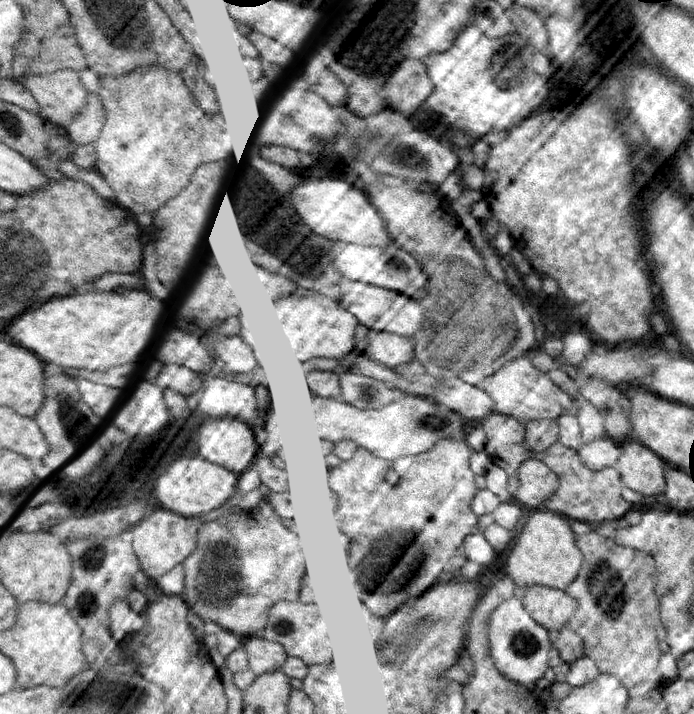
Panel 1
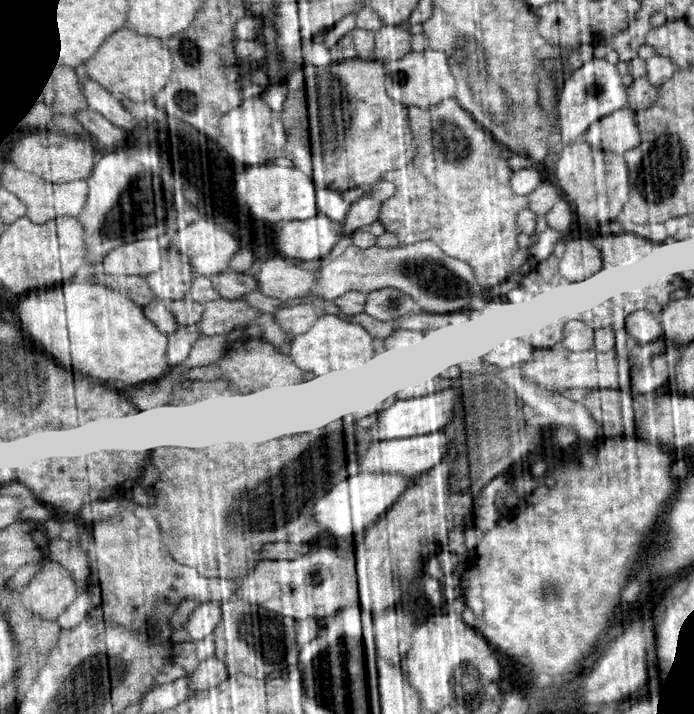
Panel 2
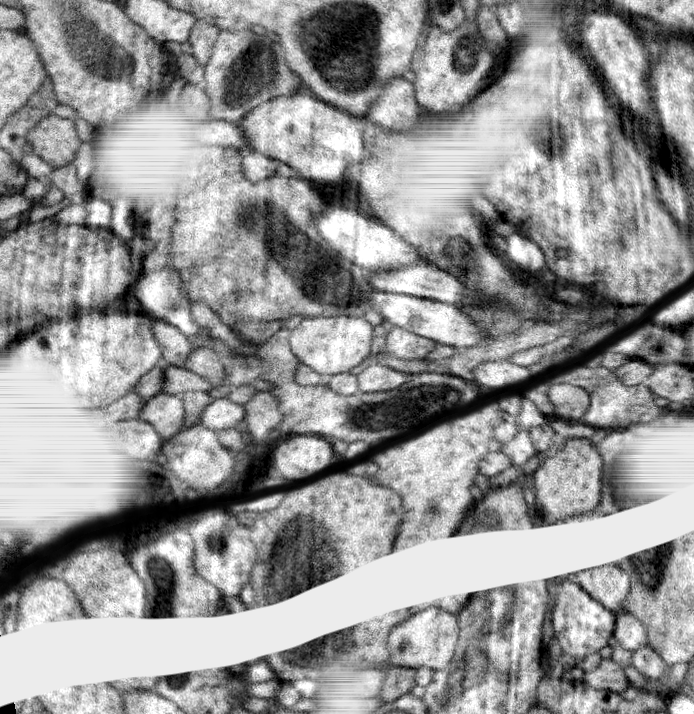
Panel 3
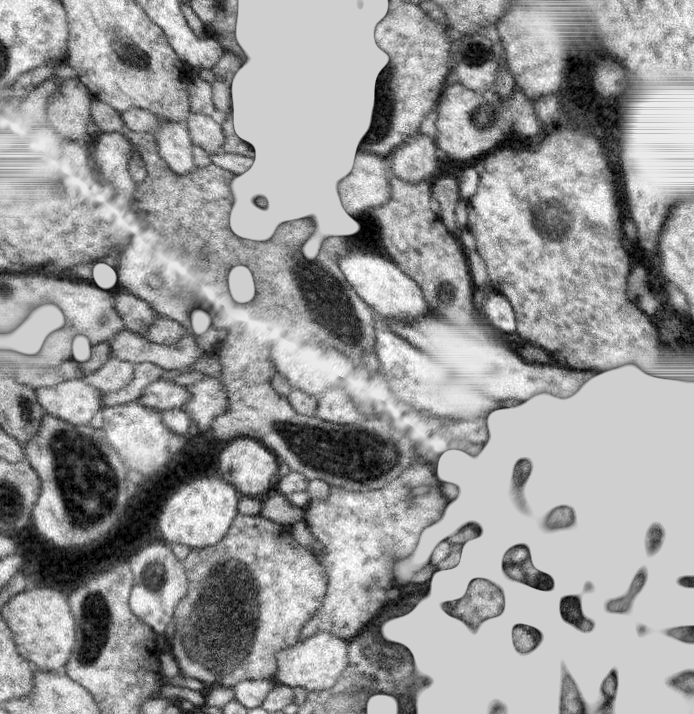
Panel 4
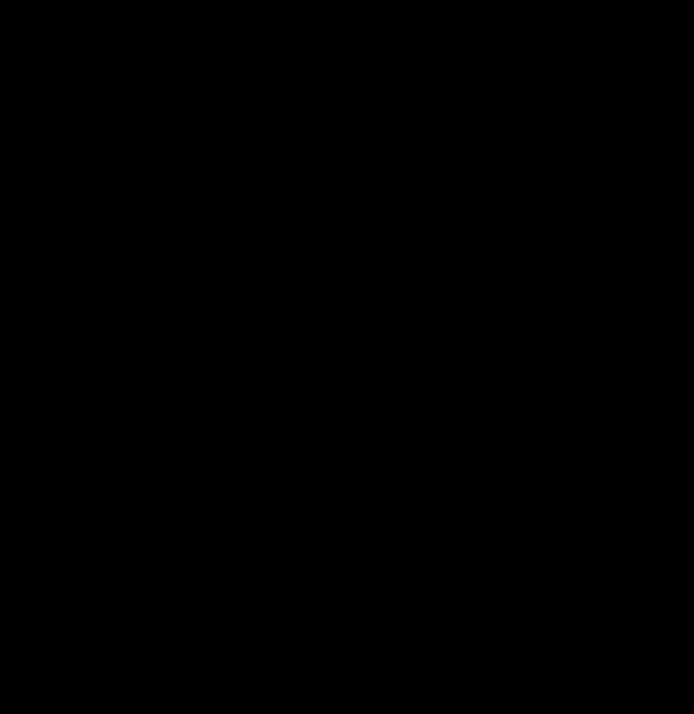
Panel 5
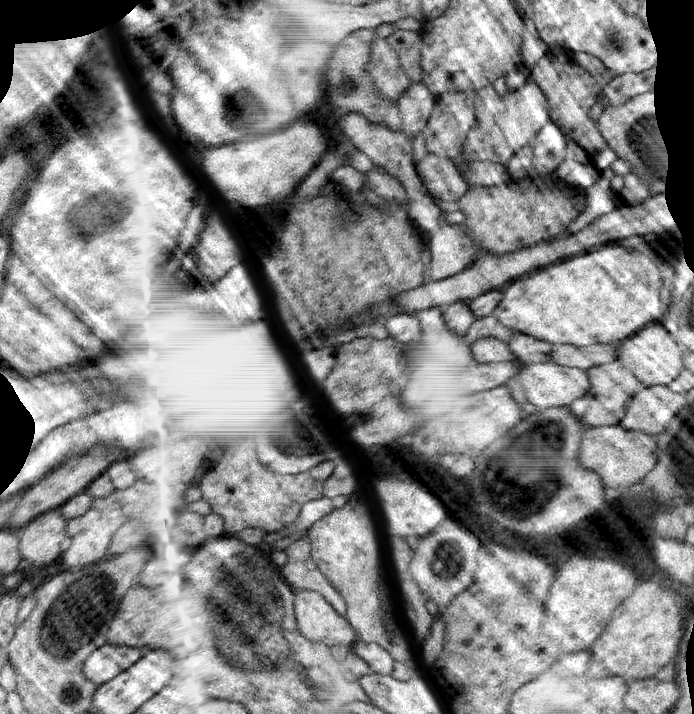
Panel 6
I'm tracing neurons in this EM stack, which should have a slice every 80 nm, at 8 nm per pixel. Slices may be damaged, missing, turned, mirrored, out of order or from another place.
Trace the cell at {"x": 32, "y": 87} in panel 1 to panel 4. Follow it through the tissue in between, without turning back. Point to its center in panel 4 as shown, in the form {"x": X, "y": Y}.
{"x": 69, "y": 111}

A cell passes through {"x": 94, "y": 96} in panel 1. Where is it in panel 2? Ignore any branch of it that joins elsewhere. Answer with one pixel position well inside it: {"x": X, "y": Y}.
{"x": 70, "y": 555}

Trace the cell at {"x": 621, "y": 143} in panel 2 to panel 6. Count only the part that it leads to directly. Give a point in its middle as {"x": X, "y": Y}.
{"x": 110, "y": 662}

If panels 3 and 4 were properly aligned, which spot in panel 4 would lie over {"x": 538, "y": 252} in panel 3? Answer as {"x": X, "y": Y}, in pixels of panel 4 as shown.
{"x": 511, "y": 310}

